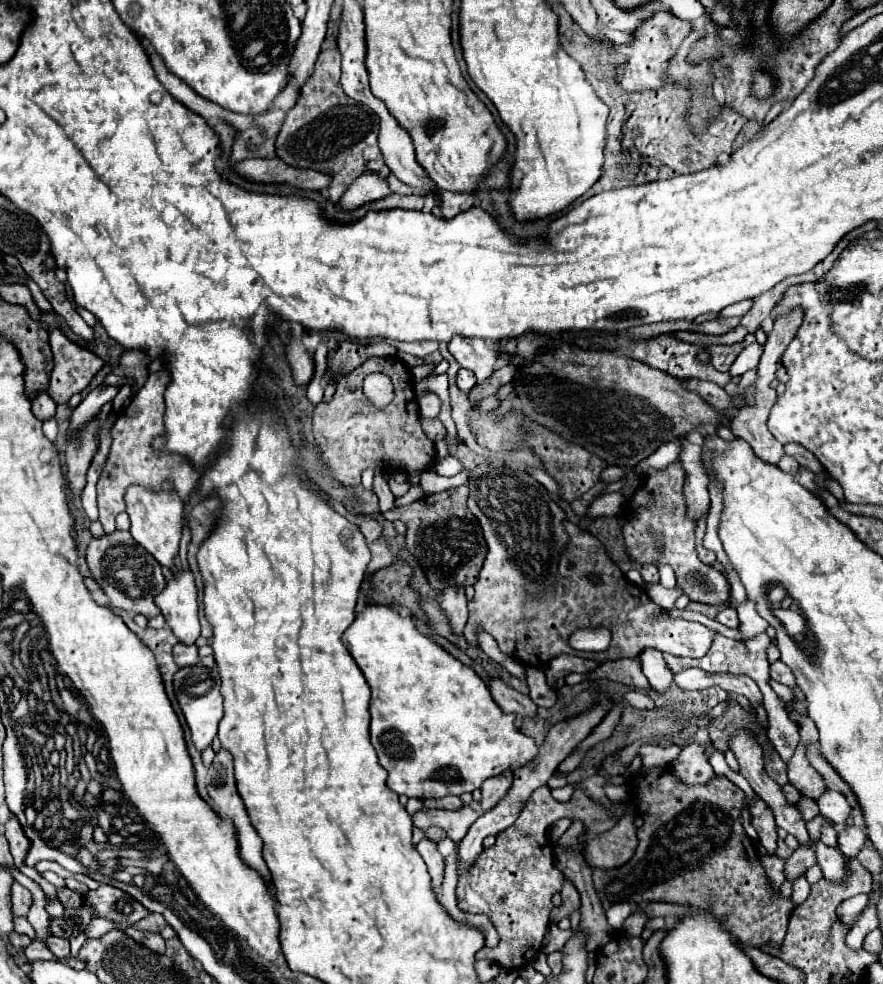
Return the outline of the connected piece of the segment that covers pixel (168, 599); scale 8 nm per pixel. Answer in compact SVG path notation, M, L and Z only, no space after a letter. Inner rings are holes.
M192 570L176 572L154 598L154 604L162 610L166 624L174 636L184 644L194 644L200 636L198 622L198 588Z

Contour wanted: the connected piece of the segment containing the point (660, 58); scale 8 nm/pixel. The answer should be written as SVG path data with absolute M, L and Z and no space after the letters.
M658 12L654 18L646 20L640 24L636 38L626 44L632 50L632 56L628 58L628 62L618 70L616 74L616 82L632 92L632 90L646 90L646 88L660 88L664 84L664 72L666 72L666 64L670 62L670 58L674 58L674 54L678 52L682 40L692 32L692 24L686 20L676 18L670 12Z

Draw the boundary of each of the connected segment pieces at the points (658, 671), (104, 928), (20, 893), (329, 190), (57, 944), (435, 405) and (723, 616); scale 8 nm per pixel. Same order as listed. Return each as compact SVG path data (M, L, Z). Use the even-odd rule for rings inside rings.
M646 648L646 650L638 656L638 660L640 660L640 666L642 666L644 676L648 678L650 686L652 686L654 690L660 690L660 692L662 692L662 690L666 690L666 688L670 686L670 682L673 682L674 676L672 676L672 672L666 668L664 658L662 658L662 654L660 654L658 650Z
M94 918L94 920L86 926L84 934L86 934L88 938L96 938L96 936L100 936L100 934L106 934L106 932L112 930L112 928L114 928L114 926L110 926L108 920L104 920L104 918Z
M18 882L12 884L12 914L14 916L26 916L28 908L32 904L32 894Z
M322 48L314 66L314 74L304 84L296 106L286 114L276 138L276 156L292 168L312 168L332 176L332 182L320 194L336 202L352 180L364 172L374 172L388 178L390 170L384 164L378 148L378 116L344 94L340 86L340 52L336 48Z
M50 936L50 950L56 958L68 958L70 956L70 944L64 938Z
M428 392L428 394L418 398L418 406L420 406L420 416L422 418L438 418L442 402L440 402L440 398L436 394Z
M724 608L718 612L716 616L716 622L728 626L728 628L738 628L738 616L736 616L736 608Z

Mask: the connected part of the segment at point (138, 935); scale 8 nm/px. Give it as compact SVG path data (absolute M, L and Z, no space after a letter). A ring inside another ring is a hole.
M128 926L128 936L132 936L134 940L138 940L150 950L164 954L164 938L158 932L142 932L142 930L136 930L134 926Z

